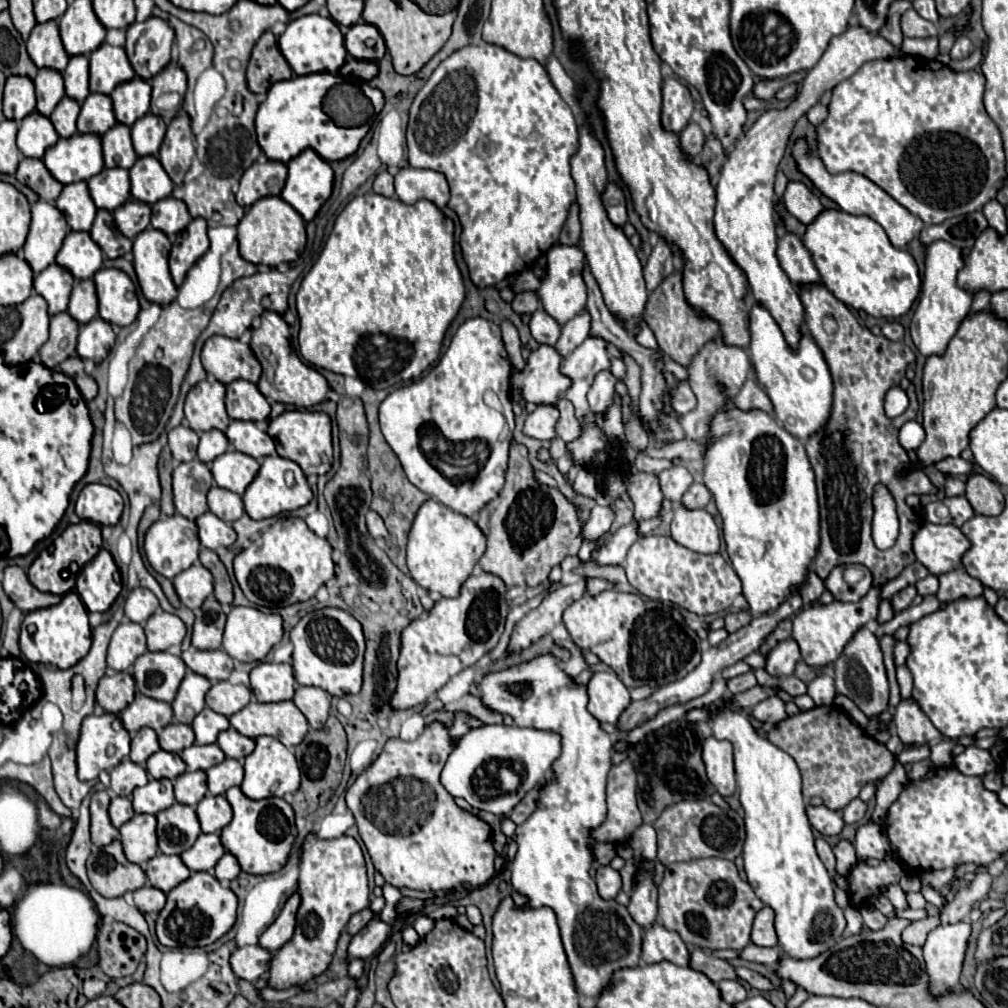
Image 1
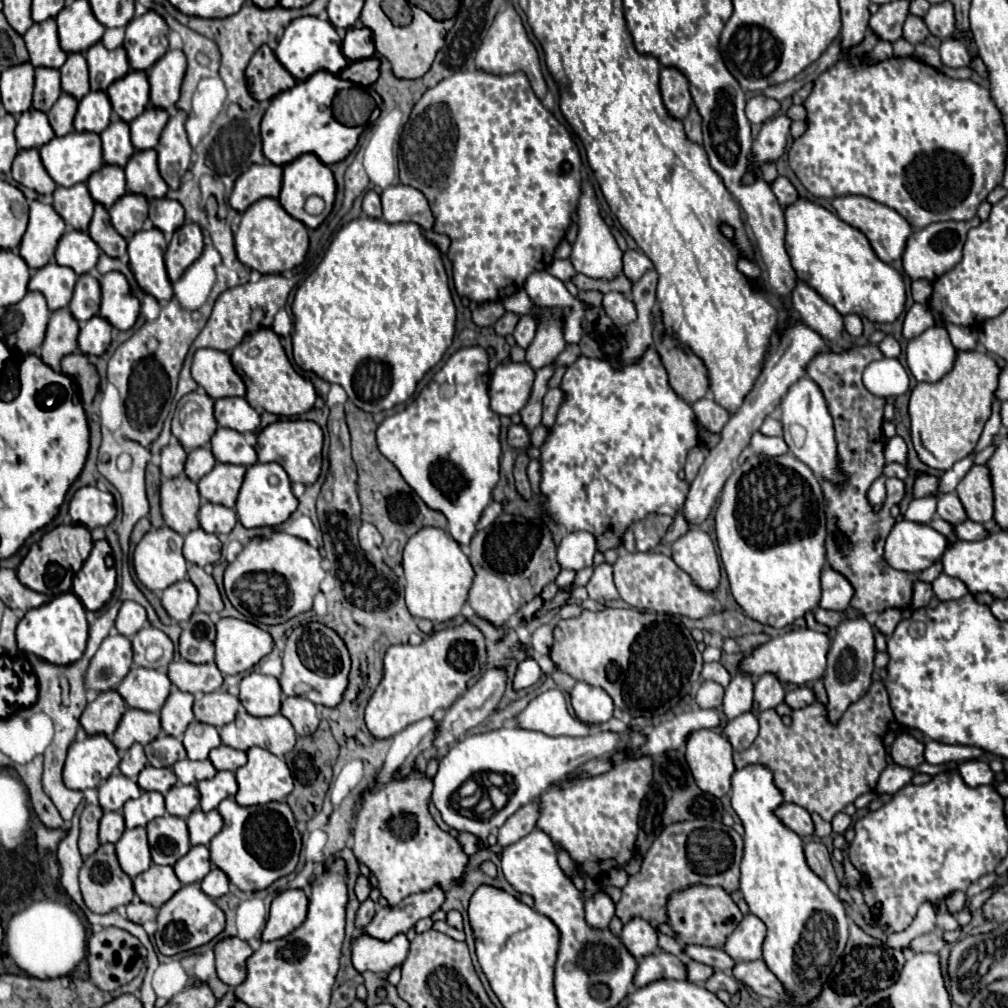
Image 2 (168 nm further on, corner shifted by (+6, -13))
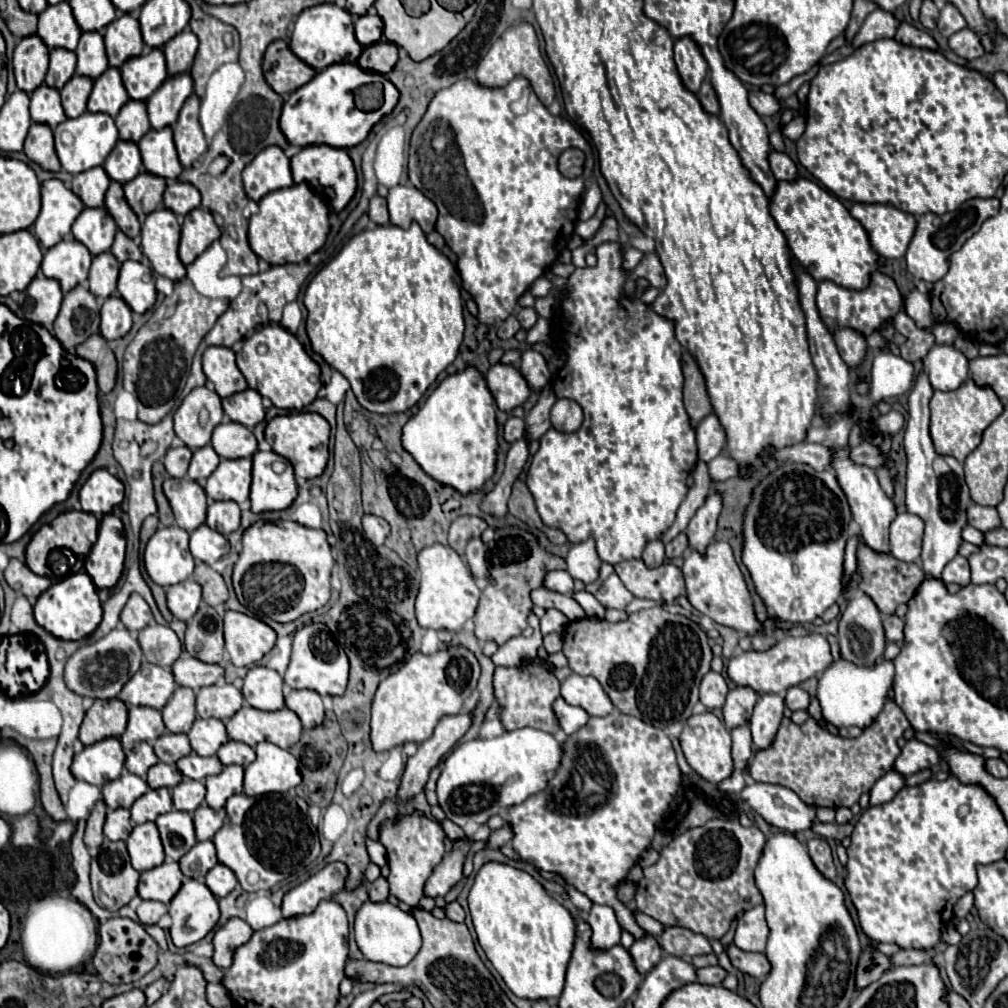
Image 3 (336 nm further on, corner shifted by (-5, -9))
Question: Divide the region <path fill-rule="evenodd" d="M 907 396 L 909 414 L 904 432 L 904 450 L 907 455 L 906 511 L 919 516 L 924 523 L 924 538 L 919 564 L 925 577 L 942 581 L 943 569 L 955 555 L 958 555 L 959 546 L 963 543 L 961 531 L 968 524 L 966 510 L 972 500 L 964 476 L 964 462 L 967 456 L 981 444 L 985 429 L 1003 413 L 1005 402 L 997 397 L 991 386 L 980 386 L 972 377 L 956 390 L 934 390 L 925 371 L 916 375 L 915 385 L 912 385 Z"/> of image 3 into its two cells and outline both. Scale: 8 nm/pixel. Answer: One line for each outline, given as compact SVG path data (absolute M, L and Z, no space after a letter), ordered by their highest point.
M921 371L916 375L915 385L908 393L908 419L904 436L904 450L907 455L906 466L906 511L919 516L924 523L924 538L919 564L925 577L930 580L941 579L943 569L955 555L963 543L961 531L968 524L966 510L971 504L970 491L964 476L964 465L955 457L940 456L935 451L930 436L931 387L927 373Z
M972 377L956 390L934 390L930 406L930 436L935 451L940 456L955 457L964 465L967 456L981 444L983 433L997 417L1003 413L1002 402L989 385L980 386Z

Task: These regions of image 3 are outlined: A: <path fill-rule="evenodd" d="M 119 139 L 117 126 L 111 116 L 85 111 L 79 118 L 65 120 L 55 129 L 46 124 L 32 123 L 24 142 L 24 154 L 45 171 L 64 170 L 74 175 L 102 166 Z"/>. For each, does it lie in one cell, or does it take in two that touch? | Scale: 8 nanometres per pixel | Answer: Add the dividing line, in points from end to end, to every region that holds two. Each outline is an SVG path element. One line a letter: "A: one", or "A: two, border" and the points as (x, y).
A: two, border (52, 129), (53, 147), (62, 169)

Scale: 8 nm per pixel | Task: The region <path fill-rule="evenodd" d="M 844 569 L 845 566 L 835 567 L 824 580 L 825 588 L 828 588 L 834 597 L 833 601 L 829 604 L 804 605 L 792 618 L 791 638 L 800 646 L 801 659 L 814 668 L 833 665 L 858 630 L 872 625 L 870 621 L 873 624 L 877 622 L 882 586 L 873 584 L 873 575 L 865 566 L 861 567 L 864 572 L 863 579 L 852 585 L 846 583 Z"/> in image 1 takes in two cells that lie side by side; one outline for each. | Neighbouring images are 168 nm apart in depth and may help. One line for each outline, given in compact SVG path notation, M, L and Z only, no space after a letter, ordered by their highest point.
M845 566L835 567L829 577L824 580L825 588L832 593L834 600L858 602L873 587L873 575L869 569L863 566L861 567L864 572L863 579L851 585L844 579L844 569Z
M873 584L868 594L858 602L844 602L833 600L829 604L813 603L804 605L792 618L792 635L800 646L801 659L814 668L833 665L834 661L842 655L846 644L854 638L862 627L870 626L870 621L876 624L879 605L881 602L882 586Z

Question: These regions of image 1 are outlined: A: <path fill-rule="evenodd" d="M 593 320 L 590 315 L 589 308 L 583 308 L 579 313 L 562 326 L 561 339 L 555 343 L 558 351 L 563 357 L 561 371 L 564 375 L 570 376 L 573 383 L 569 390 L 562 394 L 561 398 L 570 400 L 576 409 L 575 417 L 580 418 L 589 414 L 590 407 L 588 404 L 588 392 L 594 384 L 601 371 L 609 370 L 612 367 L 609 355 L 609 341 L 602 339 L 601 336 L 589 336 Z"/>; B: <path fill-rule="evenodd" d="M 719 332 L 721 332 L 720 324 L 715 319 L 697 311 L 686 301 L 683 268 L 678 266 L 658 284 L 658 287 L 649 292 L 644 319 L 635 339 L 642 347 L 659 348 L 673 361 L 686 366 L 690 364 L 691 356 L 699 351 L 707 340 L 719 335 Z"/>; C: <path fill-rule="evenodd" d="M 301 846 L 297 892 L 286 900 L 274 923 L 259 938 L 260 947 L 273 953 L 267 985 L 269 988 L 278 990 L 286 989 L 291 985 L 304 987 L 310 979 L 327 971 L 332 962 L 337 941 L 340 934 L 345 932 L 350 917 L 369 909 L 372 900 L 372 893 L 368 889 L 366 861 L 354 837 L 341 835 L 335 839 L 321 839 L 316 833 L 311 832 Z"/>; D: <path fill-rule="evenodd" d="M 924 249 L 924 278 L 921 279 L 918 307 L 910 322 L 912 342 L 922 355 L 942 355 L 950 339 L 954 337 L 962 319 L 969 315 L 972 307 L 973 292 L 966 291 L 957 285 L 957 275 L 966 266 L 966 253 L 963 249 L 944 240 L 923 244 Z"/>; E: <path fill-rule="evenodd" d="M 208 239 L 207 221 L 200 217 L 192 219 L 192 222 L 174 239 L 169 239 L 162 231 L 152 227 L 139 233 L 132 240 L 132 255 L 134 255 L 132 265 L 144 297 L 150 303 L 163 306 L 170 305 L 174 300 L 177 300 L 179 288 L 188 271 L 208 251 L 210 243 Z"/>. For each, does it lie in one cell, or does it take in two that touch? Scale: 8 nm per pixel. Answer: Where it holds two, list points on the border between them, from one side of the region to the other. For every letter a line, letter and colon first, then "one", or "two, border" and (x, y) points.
A: two, border (588, 335), (576, 346), (563, 358)
B: two, border (643, 319), (653, 333), (659, 347)
C: two, border (297, 892), (300, 901), (295, 915), (293, 934), (273, 954)
D: one
E: two, border (172, 239), (168, 256), (168, 269), (173, 283), (178, 288)

